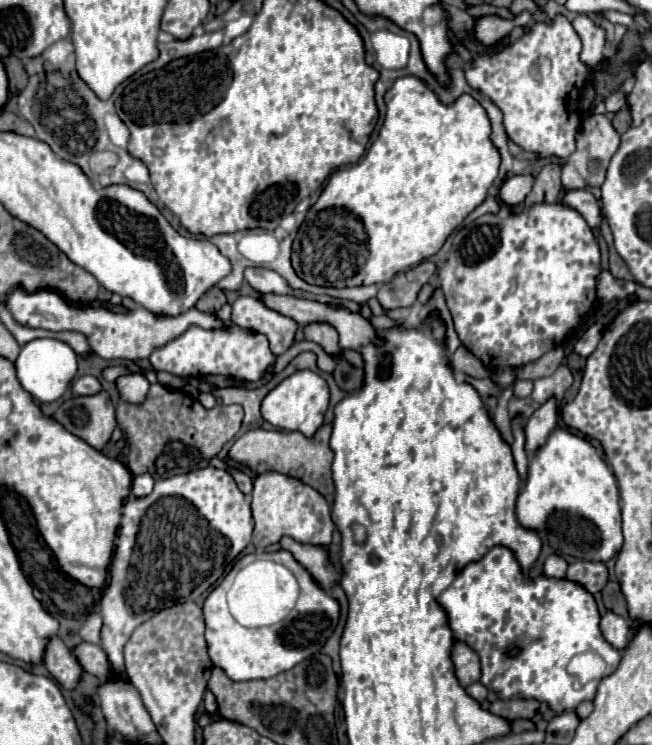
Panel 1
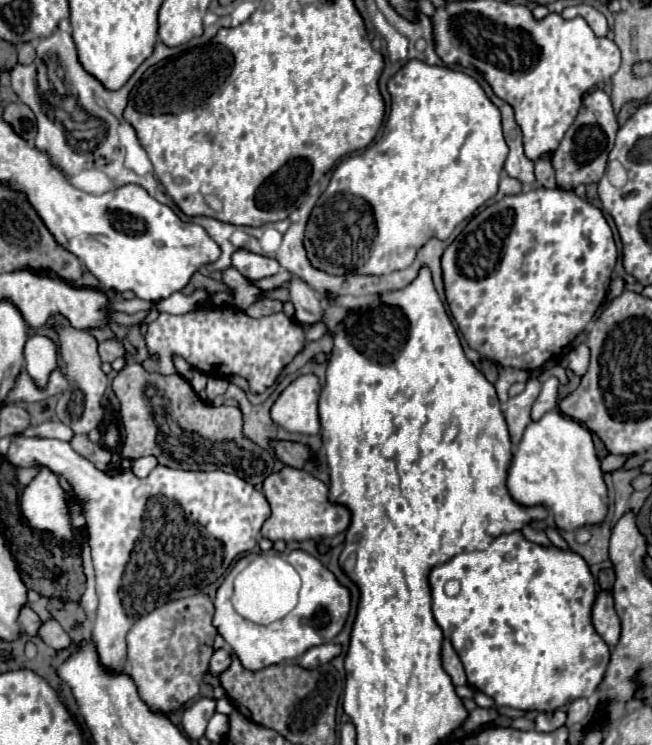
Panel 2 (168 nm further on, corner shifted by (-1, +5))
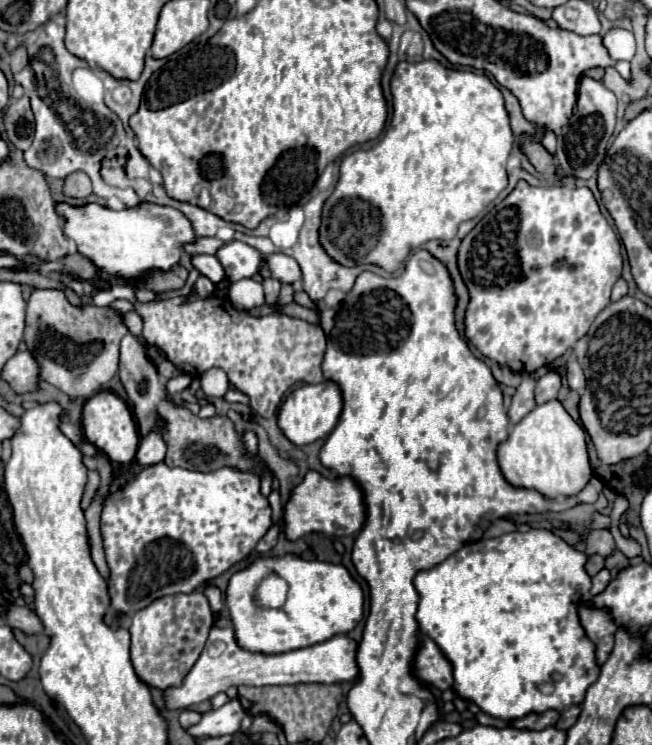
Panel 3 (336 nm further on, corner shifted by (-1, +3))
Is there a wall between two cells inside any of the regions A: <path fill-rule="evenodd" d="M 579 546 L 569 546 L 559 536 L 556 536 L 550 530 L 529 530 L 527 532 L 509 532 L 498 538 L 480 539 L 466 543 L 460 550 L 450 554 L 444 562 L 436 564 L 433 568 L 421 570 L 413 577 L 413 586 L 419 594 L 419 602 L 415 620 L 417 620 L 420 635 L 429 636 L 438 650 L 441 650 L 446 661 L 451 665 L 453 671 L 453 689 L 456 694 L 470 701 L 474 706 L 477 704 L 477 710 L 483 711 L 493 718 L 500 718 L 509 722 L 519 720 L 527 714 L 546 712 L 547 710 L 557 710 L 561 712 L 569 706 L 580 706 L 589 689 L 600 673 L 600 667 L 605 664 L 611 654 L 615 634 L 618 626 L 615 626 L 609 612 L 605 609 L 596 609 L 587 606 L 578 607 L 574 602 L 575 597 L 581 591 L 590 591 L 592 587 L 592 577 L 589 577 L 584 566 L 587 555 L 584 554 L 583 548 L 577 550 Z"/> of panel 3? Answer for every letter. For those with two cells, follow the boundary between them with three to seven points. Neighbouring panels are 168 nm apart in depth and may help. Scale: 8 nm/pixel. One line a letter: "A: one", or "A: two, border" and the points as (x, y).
A: two, border (578, 607), (577, 615), (580, 626), (585, 636), (592, 643), (594, 660), (600, 666)

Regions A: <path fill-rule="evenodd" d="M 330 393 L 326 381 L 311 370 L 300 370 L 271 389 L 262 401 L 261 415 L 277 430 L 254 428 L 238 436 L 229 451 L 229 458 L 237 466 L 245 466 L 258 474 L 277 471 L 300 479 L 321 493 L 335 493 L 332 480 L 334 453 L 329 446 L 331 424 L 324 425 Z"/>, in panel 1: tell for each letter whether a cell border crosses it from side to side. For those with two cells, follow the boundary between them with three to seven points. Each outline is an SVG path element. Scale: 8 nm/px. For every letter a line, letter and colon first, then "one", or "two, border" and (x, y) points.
A: two, border (323, 424), (311, 436), (306, 436), (298, 431), (277, 430)

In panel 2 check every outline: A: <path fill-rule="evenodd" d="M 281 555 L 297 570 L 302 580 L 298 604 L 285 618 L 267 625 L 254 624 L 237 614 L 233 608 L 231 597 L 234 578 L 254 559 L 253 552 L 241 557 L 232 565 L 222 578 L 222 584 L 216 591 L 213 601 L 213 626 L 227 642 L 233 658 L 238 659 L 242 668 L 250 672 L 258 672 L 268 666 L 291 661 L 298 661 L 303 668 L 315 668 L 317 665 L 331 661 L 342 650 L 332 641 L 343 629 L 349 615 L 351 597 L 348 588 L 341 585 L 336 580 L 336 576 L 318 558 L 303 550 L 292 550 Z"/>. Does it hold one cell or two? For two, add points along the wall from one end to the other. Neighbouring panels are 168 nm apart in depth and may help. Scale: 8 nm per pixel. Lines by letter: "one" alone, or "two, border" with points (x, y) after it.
A: two, border (332, 642), (310, 647), (297, 660)

